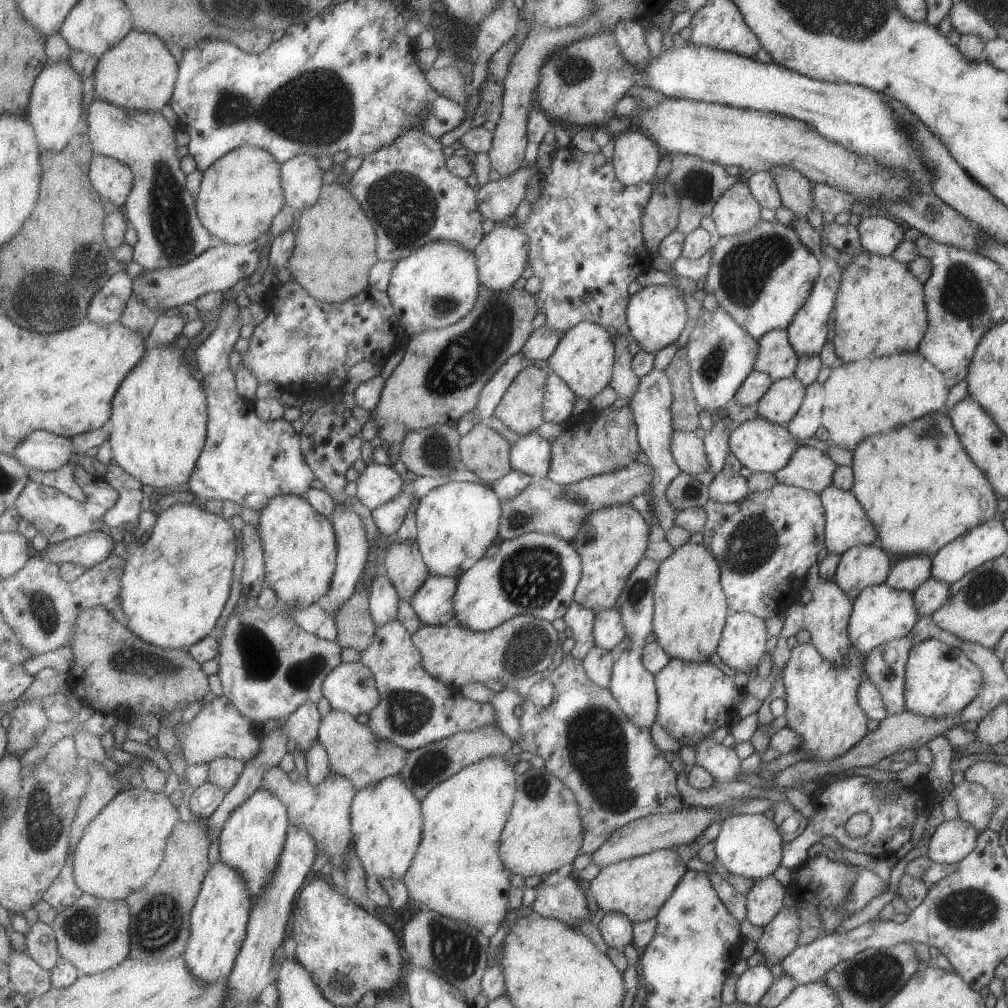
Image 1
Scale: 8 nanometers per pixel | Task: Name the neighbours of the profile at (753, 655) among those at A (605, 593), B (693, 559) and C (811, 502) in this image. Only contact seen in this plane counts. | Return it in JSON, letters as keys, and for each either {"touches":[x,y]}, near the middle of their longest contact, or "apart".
{"A":"apart","B":{"touches":[720,631]},"C":{"touches":[746,612]}}

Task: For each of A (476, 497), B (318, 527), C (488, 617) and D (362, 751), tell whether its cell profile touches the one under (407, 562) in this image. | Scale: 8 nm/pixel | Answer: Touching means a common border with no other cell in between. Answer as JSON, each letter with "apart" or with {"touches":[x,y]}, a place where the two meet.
{"A":{"touches":[423,557]},"B":"apart","C":"apart","D":"apart"}

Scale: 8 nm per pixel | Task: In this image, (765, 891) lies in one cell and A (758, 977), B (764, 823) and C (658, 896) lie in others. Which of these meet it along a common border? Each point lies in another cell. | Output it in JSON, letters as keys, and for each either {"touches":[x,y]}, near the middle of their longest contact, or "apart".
{"A":"apart","B":{"touches":[762,877]},"C":"apart"}

